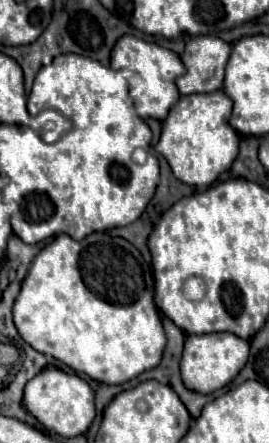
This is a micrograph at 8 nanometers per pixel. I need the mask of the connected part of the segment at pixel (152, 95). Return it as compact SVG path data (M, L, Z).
M123 35L117 39L117 43L111 49L111 67L113 69L129 69L133 73L133 105L139 117L147 119L153 117L157 121L163 121L167 117L167 111L171 105L179 99L179 89L175 87L175 79L183 75L185 67L177 53L171 49L165 49L157 43L149 43L143 39L137 39L133 35Z

